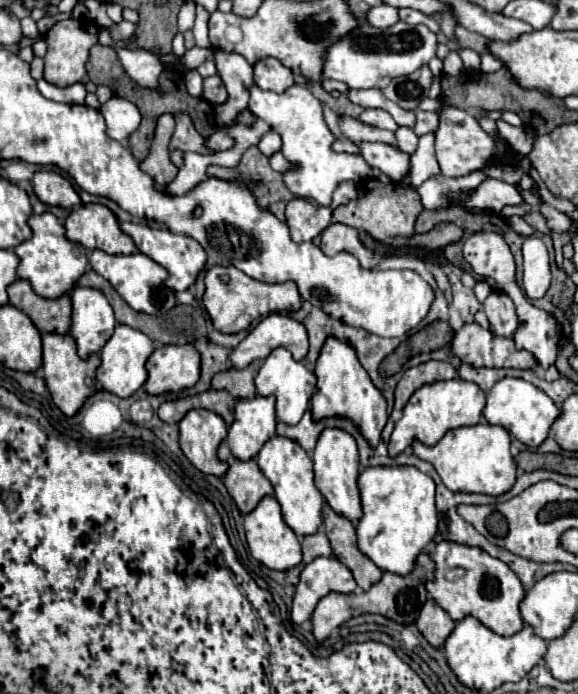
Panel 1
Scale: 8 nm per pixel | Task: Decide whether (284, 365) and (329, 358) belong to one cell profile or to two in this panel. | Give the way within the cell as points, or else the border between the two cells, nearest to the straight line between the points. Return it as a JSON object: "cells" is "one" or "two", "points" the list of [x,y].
{"cells":"two","points":[[310,409],[311,398],[318,392],[315,373],[312,368]]}

